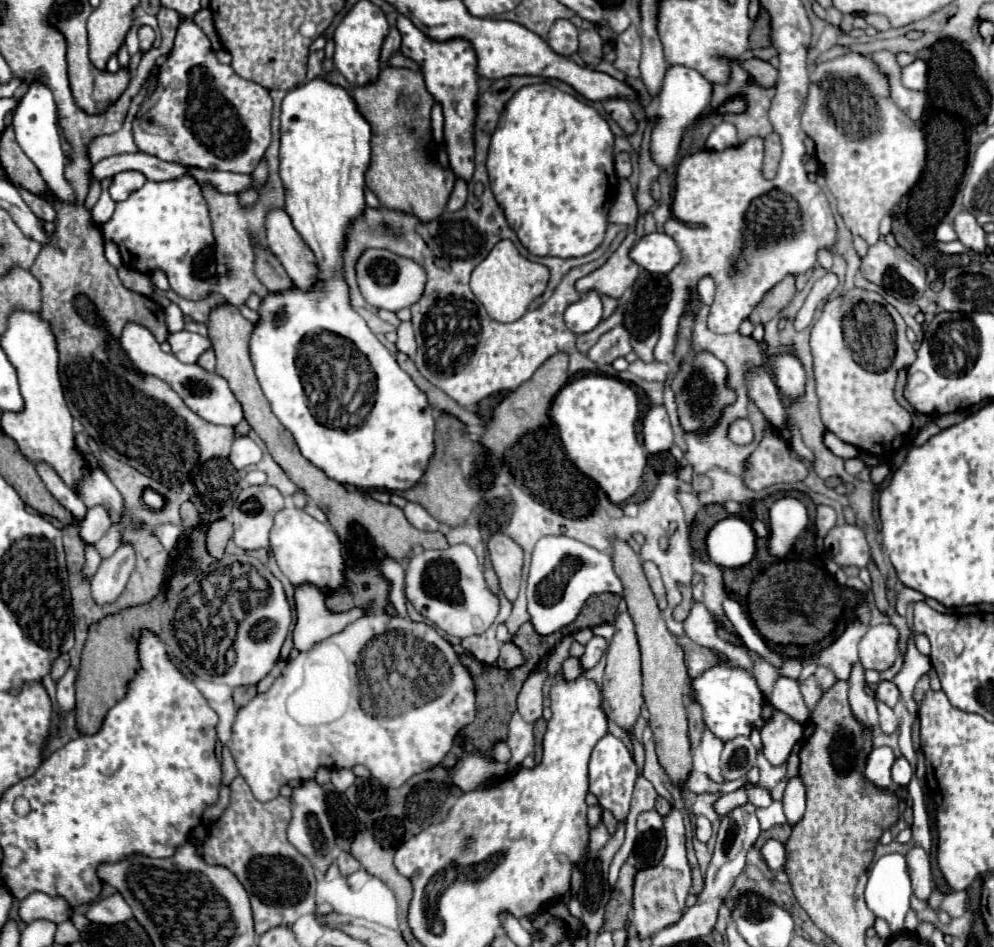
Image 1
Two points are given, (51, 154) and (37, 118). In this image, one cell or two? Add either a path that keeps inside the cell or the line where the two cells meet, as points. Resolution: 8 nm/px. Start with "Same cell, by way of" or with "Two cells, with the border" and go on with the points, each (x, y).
Same cell, by way of (42, 135)

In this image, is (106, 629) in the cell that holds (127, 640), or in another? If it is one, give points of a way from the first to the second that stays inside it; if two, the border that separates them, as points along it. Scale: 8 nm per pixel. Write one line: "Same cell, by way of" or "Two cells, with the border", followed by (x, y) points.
Same cell, by way of (116, 639)

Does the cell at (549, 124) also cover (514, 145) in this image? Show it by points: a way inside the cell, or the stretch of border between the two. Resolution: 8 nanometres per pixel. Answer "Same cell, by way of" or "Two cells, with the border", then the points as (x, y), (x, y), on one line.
Same cell, by way of (522, 127)

